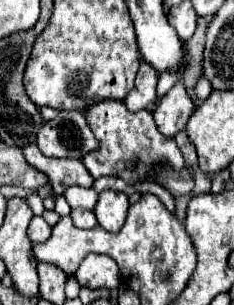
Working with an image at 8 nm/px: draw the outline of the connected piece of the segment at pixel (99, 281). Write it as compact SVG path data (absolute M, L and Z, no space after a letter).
M90 253L74 273L78 279L80 287L90 287L90 289L118 289L120 287L120 269L112 257Z

